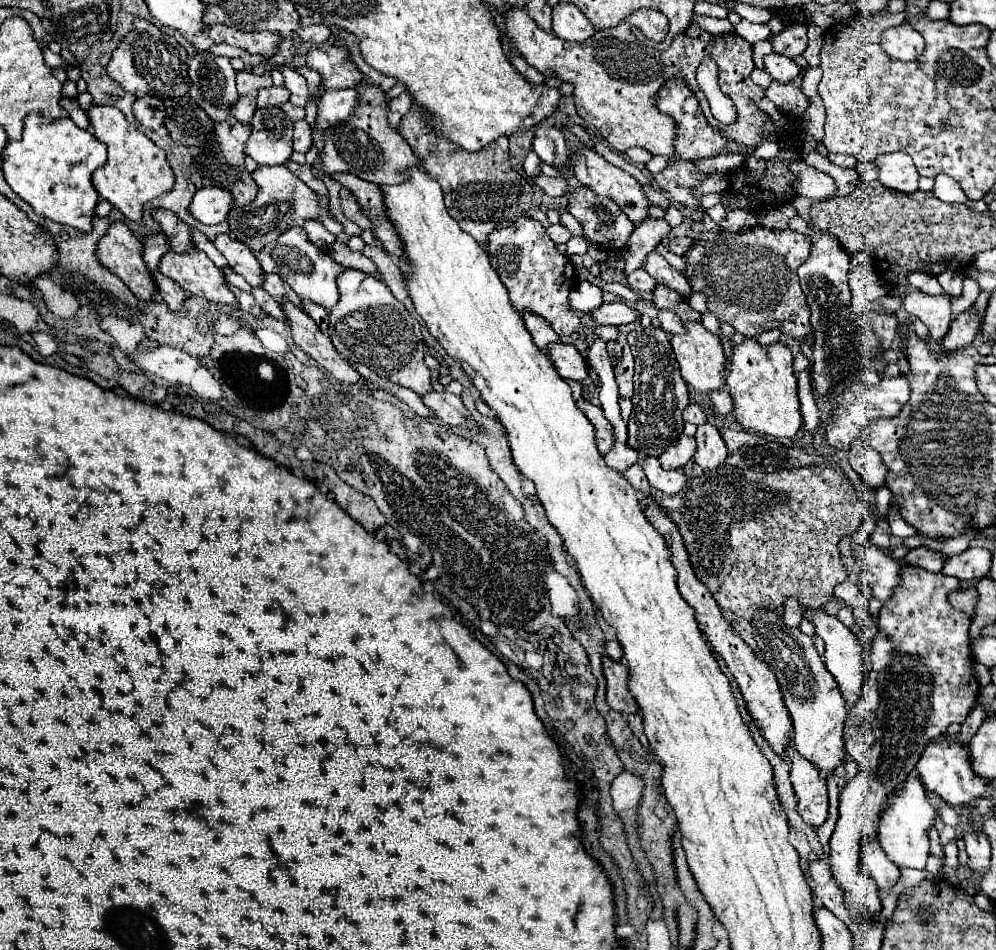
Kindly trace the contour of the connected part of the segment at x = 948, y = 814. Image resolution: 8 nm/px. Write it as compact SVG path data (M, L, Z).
M933 792L927 793L927 796L935 802L935 808L937 808L937 814L939 814L939 818L947 824L947 826L953 826L953 828L957 828L959 824L961 824L961 816L957 814L957 810L953 808L953 806L949 806L949 804L945 804L943 800L937 796L937 794L933 794Z

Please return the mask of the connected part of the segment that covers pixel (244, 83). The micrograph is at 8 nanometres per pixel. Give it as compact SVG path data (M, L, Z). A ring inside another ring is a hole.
M247 70L243 72L237 72L237 90L239 94L249 94L251 90L261 90L261 88L271 88L273 86L273 80L269 74L263 74L263 76L255 76Z

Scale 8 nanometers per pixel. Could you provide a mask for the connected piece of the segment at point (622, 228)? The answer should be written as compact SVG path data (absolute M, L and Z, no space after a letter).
M587 186L571 192L569 212L579 220L583 236L605 252L623 252L635 230L635 224L625 218L615 202L599 198Z

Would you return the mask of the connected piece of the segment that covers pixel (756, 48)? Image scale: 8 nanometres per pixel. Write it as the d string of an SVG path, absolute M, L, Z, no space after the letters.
M763 40L763 42L755 42L753 44L753 60L756 68L764 68L763 56L771 52L771 44L769 40Z

